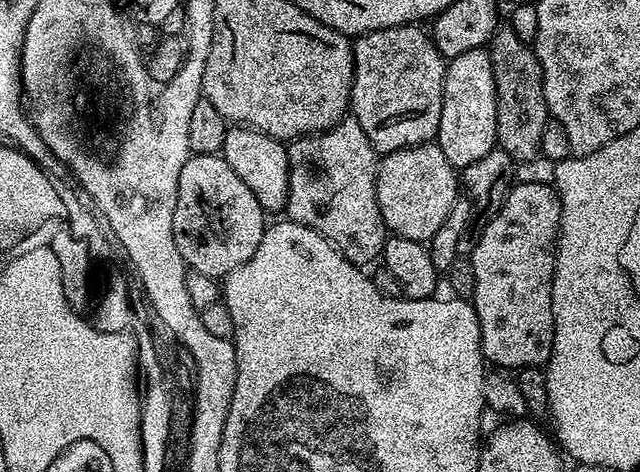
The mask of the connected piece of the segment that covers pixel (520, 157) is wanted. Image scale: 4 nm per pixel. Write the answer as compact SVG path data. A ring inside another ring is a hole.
M511 29L498 30L488 48L491 57L491 69L495 73L495 93L497 94L497 147L506 151L518 164L529 163L541 155L543 141L543 125L551 117L549 106L543 93L543 69L539 65L536 50L525 43Z

